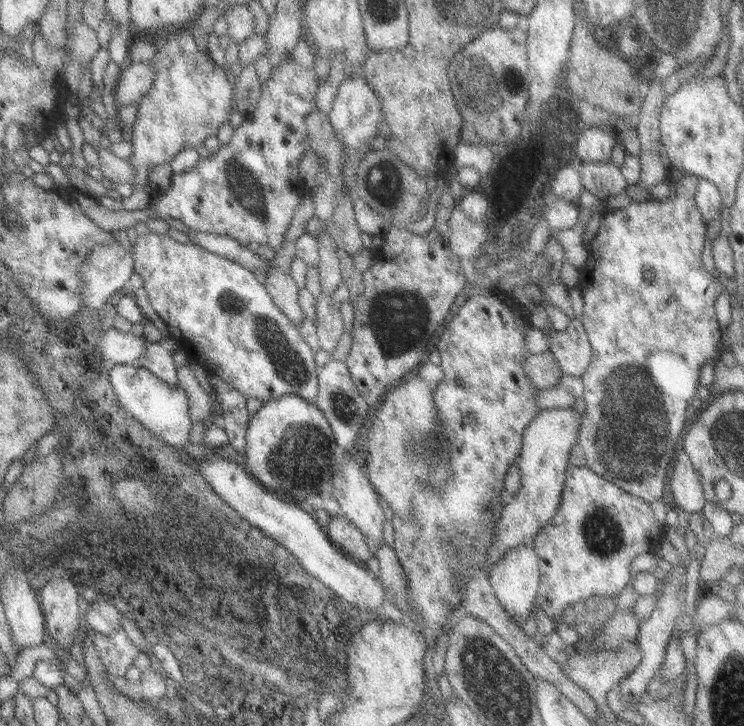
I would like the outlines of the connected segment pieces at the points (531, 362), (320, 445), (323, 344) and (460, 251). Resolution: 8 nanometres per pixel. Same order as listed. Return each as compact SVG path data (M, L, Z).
M546 350L542 354L529 355L525 358L523 369L529 378L529 383L537 389L543 391L556 384L561 376L561 371L551 357L551 352Z
M283 395L262 403L260 408L248 420L245 439L245 469L261 486L269 492L277 492L277 496L285 496L285 500L293 500L293 496L315 496L319 494L321 482L329 480L333 474L331 454L334 438L323 413L314 402L301 399L299 396Z
M339 283L332 294L325 296L320 292L314 301L315 321L314 328L319 349L327 352L329 356L335 351L337 342L344 328L339 313L339 305L348 300L348 284Z
M456 205L448 212L447 246L459 260L472 262L486 243L485 227L481 221L469 220Z

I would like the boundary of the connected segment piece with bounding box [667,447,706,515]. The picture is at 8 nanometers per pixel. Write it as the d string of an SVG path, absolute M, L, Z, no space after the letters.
M677 447L673 453L670 464L671 476L667 482L671 498L675 501L674 504L687 515L700 512L706 500L697 473L683 450Z

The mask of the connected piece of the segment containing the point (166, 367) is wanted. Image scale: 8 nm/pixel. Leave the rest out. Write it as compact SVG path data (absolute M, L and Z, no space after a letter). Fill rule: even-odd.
M163 337L159 342L145 341L143 356L141 356L137 366L151 372L153 376L159 378L169 387L177 389L179 387L175 378L176 368L171 356L175 349L175 342L170 340L169 337Z

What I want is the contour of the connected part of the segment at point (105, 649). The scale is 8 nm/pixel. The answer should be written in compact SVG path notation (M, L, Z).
M122 627L107 636L95 633L92 643L109 678L124 677L138 652Z

